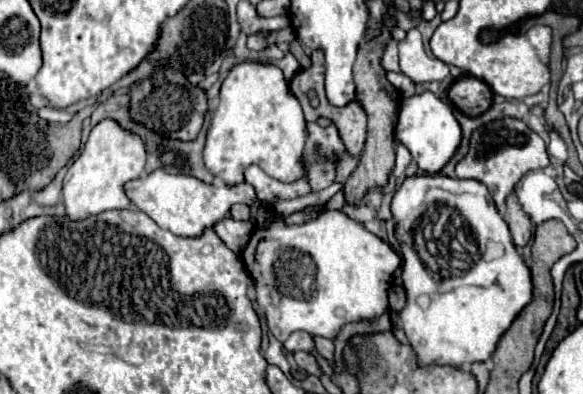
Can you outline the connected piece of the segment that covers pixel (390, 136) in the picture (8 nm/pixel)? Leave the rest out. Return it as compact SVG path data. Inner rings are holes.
M386 18L382 36L366 42L364 46L360 46L358 58L354 62L356 100L362 104L364 112L368 114L368 138L366 138L366 146L364 146L364 152L362 152L358 168L354 170L354 174L344 184L346 204L352 204L352 206L358 204L368 190L386 186L388 178L392 174L392 168L394 168L394 124L396 124L394 118L396 118L396 112L398 112L400 92L386 80L386 72L384 72L384 68L380 64L382 48L386 46L386 42L390 38L390 30L392 28L394 28L394 20Z

